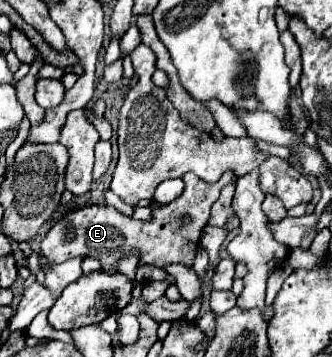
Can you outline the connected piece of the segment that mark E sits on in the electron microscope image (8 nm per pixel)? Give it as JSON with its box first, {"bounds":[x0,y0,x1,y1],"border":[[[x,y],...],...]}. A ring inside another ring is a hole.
{"bounds":[40,171,234,273],"border":[[[228,171],[214,185],[206,185],[206,181],[200,181],[196,173],[186,173],[182,177],[186,185],[184,193],[168,205],[152,203],[152,219],[146,223],[130,219],[108,205],[86,205],[72,209],[50,227],[40,245],[40,253],[52,263],[64,263],[72,257],[98,257],[102,261],[102,271],[112,273],[116,273],[114,263],[132,249],[140,251],[140,263],[150,263],[156,267],[164,267],[166,263],[192,265],[202,229],[210,217],[210,207],[218,199],[220,189],[228,185],[232,177],[234,173]],[[180,217],[190,217],[190,221],[182,223]]]}

